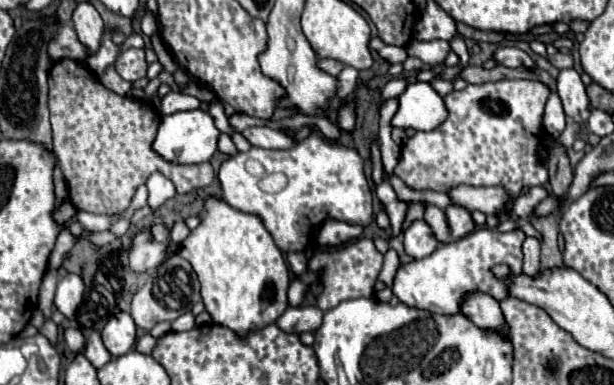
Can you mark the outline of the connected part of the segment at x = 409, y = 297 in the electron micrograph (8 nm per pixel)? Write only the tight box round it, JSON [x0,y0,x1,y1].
[391,229,525,315]

